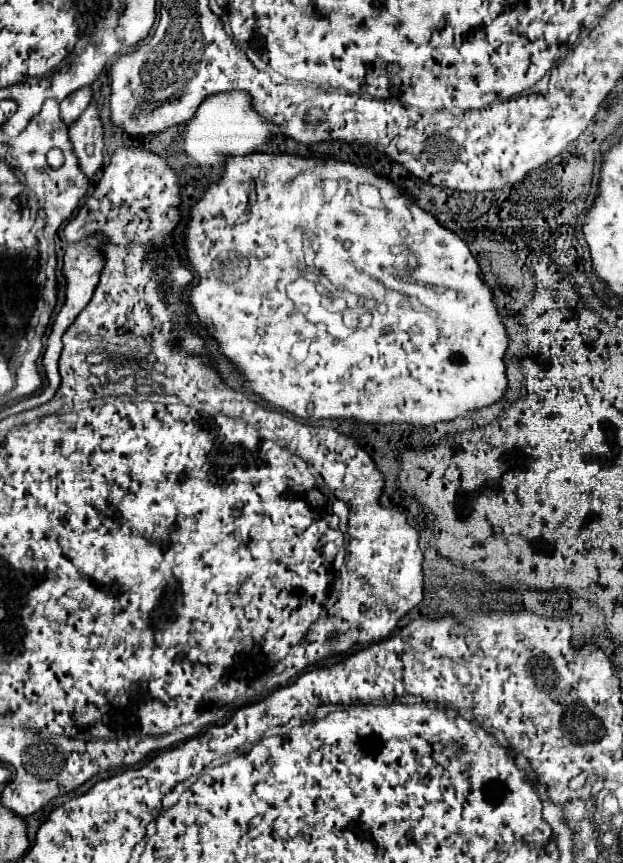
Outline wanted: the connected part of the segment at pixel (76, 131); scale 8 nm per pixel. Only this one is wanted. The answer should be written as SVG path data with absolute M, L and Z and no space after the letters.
M91 104L73 126L69 126L69 140L77 154L79 166L87 178L93 178L103 164L103 126L99 120L99 110Z

